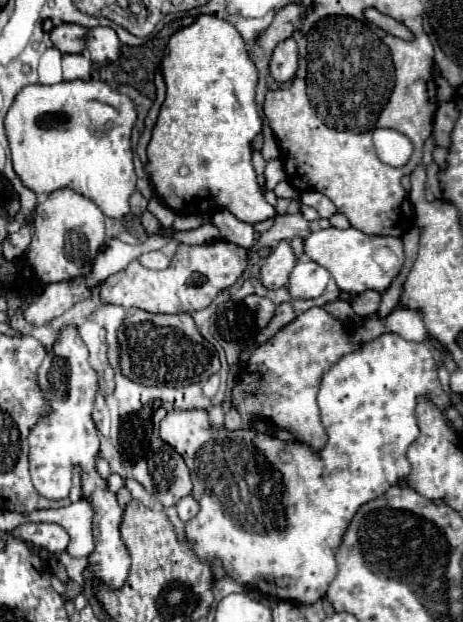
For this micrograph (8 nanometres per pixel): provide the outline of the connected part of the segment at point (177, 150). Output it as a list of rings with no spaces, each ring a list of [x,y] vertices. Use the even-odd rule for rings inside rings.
[[[198,16],[194,24],[178,30],[168,40],[162,58],[162,76],[166,82],[166,100],[160,108],[152,140],[148,144],[146,166],[156,196],[182,216],[214,214],[216,210],[226,208],[238,220],[248,224],[274,218],[276,210],[264,200],[252,166],[250,144],[252,138],[262,130],[262,120],[254,102],[258,72],[240,32],[216,16]]]

